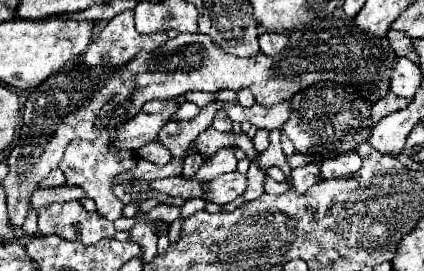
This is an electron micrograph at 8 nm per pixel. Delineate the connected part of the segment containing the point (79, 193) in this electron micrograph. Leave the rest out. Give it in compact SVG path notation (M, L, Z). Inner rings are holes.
M62 186L62 188L40 188L34 194L34 202L38 206L50 204L50 202L64 202L64 200L82 200L86 198L86 192L80 186Z

